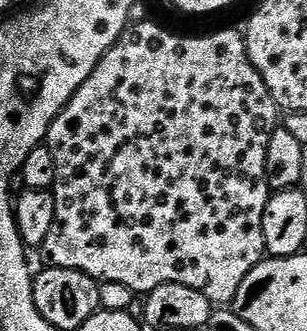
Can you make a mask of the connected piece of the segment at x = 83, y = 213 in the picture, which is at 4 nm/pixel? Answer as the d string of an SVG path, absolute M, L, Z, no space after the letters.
M155 20L129 25L48 129L46 145L50 148L50 156L54 156L56 169L56 184L51 192L56 203L54 224L50 236L46 236L42 253L53 266L77 270L95 278L97 283L126 284L126 288L140 296L146 296L162 284L177 282L186 284L186 288L198 288L198 292L213 304L230 304L235 300L242 280L246 280L248 273L266 257L262 236L262 216L270 197L266 180L266 148L270 145L270 136L278 128L276 114L278 107L274 96L270 96L270 88L266 88L262 76L254 68L241 31L239 34L236 30L220 30L201 38L183 38L180 34L163 30Z

